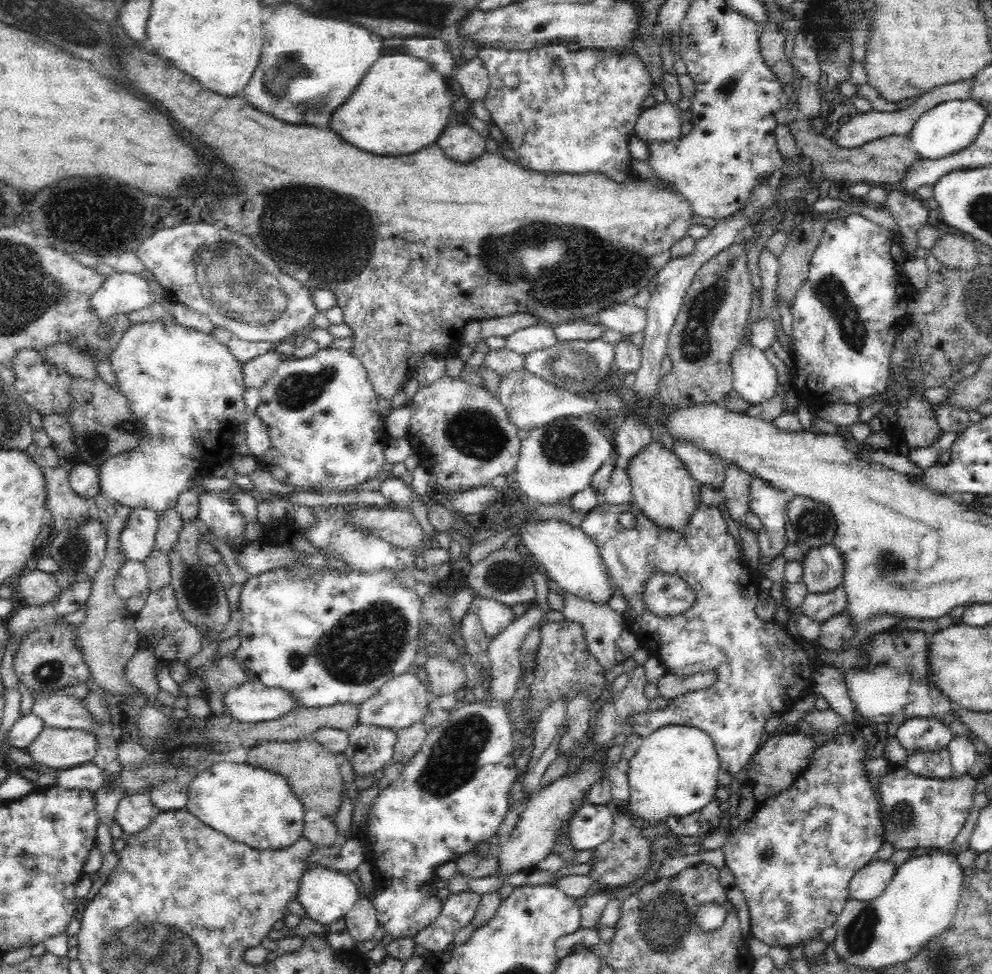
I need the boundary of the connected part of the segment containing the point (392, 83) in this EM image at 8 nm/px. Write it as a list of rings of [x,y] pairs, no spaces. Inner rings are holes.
[[[386,54],[381,55],[378,62],[370,66],[354,94],[338,106],[332,114],[332,130],[338,132],[346,142],[354,144],[360,150],[386,156],[386,154],[410,154],[416,152],[432,142],[438,140],[442,130],[446,128],[450,120],[450,108],[452,108],[452,94],[448,90],[448,84],[444,82],[446,78],[438,74],[429,62],[407,54]]]

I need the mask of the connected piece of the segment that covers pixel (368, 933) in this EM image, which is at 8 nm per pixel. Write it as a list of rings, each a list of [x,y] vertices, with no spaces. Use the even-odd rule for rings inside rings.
[[[362,896],[358,898],[343,919],[347,924],[346,931],[352,935],[356,943],[370,939],[375,932],[375,926],[378,924],[375,906],[370,900]]]

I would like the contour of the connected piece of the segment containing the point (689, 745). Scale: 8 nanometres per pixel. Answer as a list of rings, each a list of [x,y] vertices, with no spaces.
[[[664,726],[646,736],[629,761],[628,814],[641,826],[665,823],[669,816],[688,816],[720,795],[720,760],[710,736],[698,728]]]

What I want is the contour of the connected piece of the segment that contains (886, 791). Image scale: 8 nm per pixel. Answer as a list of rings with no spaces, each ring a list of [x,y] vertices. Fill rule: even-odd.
[[[891,763],[890,772],[887,776],[882,778],[874,778],[877,781],[878,793],[880,793],[880,803],[881,803],[881,817],[884,818],[885,823],[885,840],[891,842],[893,847],[896,850],[904,850],[904,849],[915,849],[915,848],[943,848],[948,847],[954,837],[962,830],[964,823],[966,822],[968,816],[970,816],[970,812],[973,809],[972,806],[974,804],[974,796],[975,796],[975,786],[976,781],[974,779],[970,779],[970,776],[967,777],[956,777],[950,780],[942,780],[942,779],[933,779],[933,778],[924,778],[921,775],[914,774],[910,772],[906,767],[901,767],[896,764]]]

